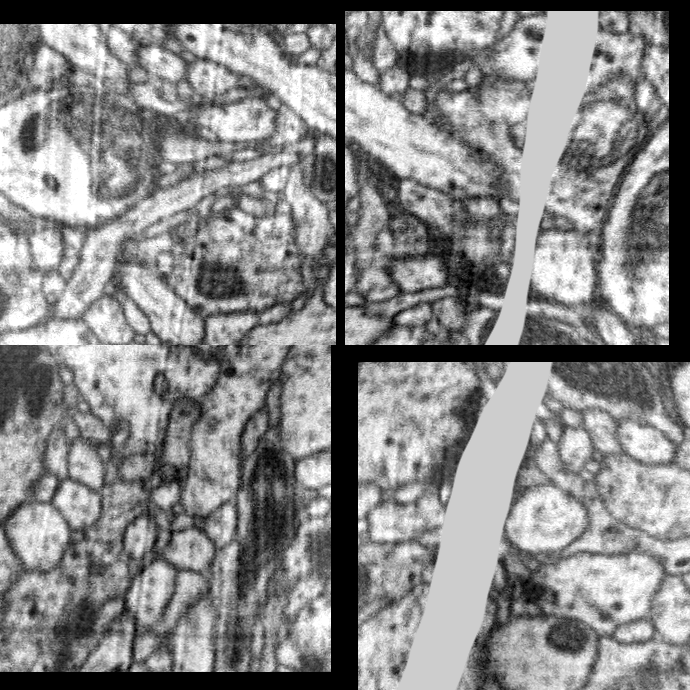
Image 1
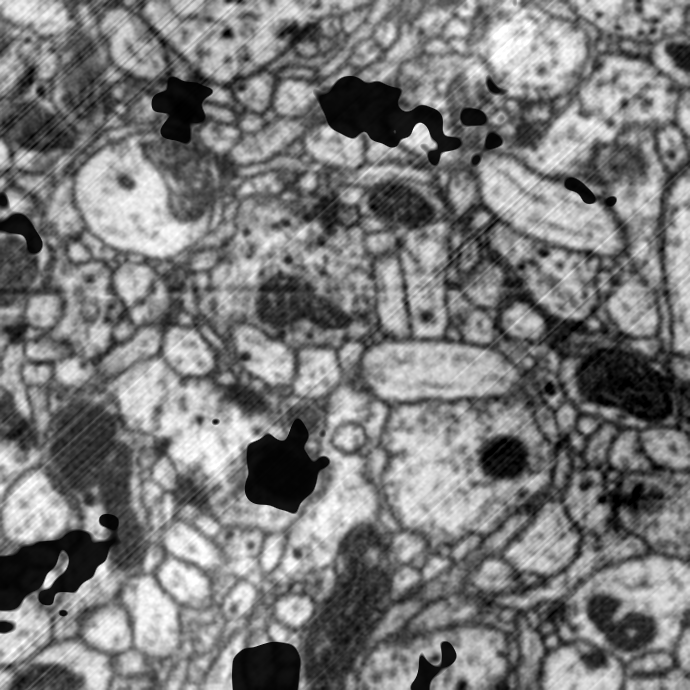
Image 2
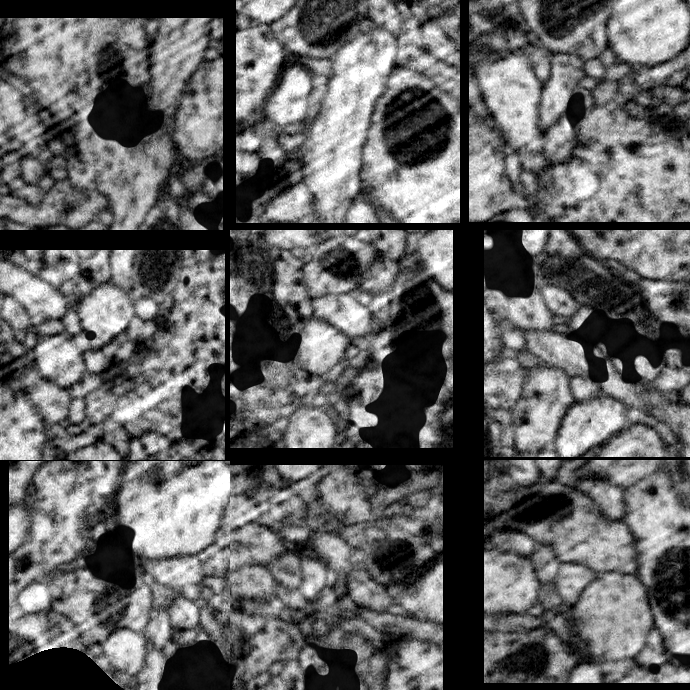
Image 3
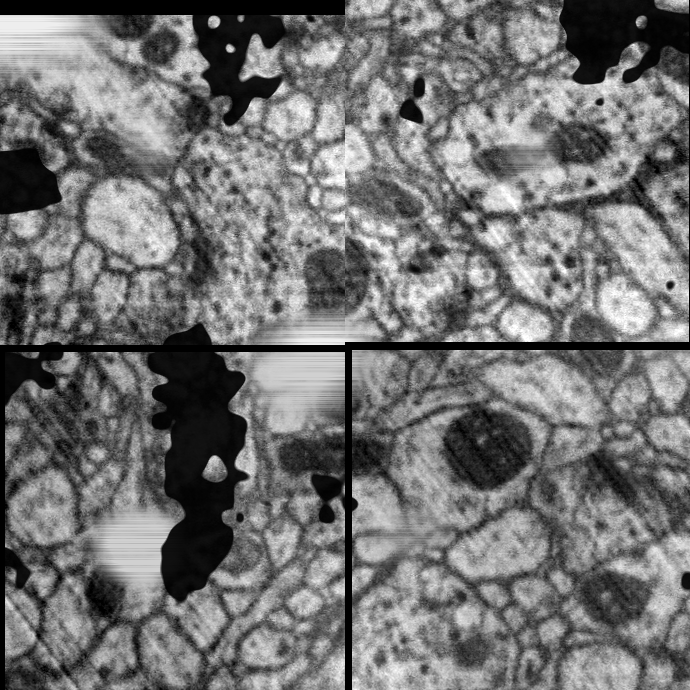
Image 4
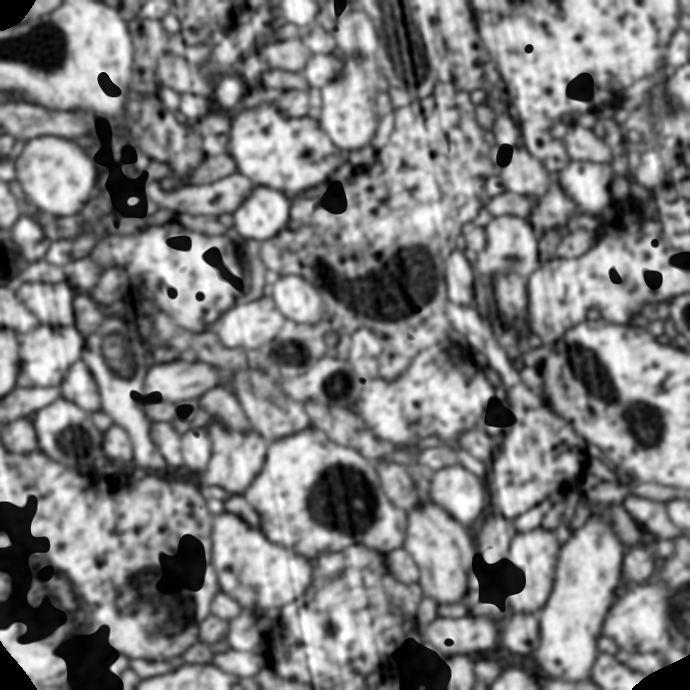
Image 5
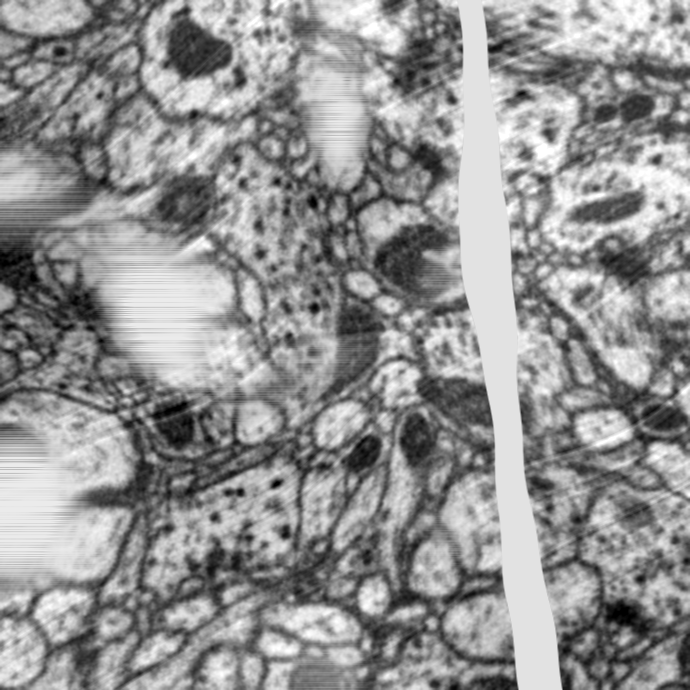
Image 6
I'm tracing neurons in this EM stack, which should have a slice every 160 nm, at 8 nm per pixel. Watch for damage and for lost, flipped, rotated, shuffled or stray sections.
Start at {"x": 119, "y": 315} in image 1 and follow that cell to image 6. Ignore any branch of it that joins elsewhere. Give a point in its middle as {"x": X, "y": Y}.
{"x": 257, "y": 422}

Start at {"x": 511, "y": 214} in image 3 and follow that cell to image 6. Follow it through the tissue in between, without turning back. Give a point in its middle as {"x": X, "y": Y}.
{"x": 373, "y": 598}

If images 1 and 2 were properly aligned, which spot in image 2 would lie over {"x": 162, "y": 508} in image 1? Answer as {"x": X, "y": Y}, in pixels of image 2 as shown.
{"x": 252, "y": 570}

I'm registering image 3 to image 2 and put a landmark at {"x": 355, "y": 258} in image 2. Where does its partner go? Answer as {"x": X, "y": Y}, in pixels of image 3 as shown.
{"x": 206, "y": 313}

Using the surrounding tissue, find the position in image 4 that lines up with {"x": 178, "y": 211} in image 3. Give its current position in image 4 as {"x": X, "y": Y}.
{"x": 420, "y": 210}

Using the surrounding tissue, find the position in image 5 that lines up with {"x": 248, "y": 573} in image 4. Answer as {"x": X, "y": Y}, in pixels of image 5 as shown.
{"x": 110, "y": 367}

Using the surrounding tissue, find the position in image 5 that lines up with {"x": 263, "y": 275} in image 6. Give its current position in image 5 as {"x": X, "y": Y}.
{"x": 395, "y": 179}

